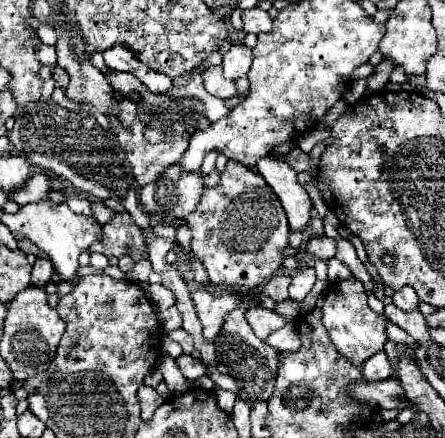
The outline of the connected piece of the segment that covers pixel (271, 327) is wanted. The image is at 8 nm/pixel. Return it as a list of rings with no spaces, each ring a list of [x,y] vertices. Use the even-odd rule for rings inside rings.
[[[262,306],[248,308],[248,310],[246,310],[246,320],[248,320],[248,324],[250,324],[252,330],[254,330],[254,334],[256,334],[260,340],[266,340],[270,332],[282,328],[282,326],[288,322],[296,324],[296,319],[286,321],[284,318],[280,318],[276,312],[266,310],[266,308],[262,308]]]

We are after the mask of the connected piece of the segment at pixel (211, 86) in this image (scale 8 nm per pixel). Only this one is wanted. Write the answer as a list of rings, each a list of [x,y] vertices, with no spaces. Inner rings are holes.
[[[208,66],[202,72],[202,80],[204,80],[204,88],[216,98],[226,100],[236,96],[236,84],[222,76],[222,66]]]

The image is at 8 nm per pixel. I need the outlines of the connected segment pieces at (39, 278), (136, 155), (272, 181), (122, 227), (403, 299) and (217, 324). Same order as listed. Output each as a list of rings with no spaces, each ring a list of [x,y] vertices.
[[[38,258],[38,260],[34,262],[34,266],[32,266],[30,280],[32,280],[32,284],[34,284],[34,286],[38,286],[38,288],[44,288],[44,286],[50,282],[50,278],[52,278],[52,272],[54,272],[54,266],[52,266],[52,262],[50,262],[48,258]]]
[[[126,98],[118,101],[120,114],[118,114],[118,118],[116,118],[114,122],[110,120],[110,126],[112,126],[112,130],[116,132],[120,146],[122,146],[122,148],[126,150],[126,154],[128,154],[128,160],[130,160],[134,178],[138,180],[140,186],[146,186],[146,184],[154,182],[156,176],[158,176],[166,166],[180,162],[182,154],[184,154],[186,148],[188,148],[188,140],[186,140],[186,138],[176,138],[176,140],[170,140],[170,142],[160,142],[160,144],[150,144],[150,142],[146,142],[146,140],[144,140],[144,124],[140,122],[140,118],[138,118],[138,114],[136,114],[136,102],[132,101],[133,100]]]
[[[274,156],[260,158],[256,168],[280,198],[280,204],[290,222],[290,230],[302,232],[310,222],[312,202],[308,192],[298,184],[296,172],[284,160],[278,160]]]
[[[116,212],[110,222],[102,226],[102,238],[90,246],[90,252],[100,252],[104,256],[132,256],[134,262],[146,258],[146,244],[140,228],[134,224],[130,214]]]
[[[404,286],[404,288],[400,288],[398,292],[394,292],[394,296],[392,296],[392,304],[398,306],[400,310],[418,310],[418,306],[420,306],[420,298],[416,296],[414,288]]]
[[[198,288],[196,292],[192,292],[192,300],[194,300],[194,310],[202,322],[202,334],[208,342],[212,342],[216,338],[216,334],[220,332],[224,318],[236,308],[240,306],[244,294],[240,292],[232,292],[228,288]]]

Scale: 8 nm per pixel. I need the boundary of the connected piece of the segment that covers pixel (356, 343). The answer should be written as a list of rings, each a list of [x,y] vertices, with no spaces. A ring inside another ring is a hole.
[[[354,278],[336,280],[328,286],[322,314],[324,314],[322,322],[330,334],[330,340],[334,342],[336,350],[356,366],[362,366],[372,354],[382,350],[388,340],[386,338],[386,318],[368,306],[368,296],[362,288],[362,282],[358,282]]]

